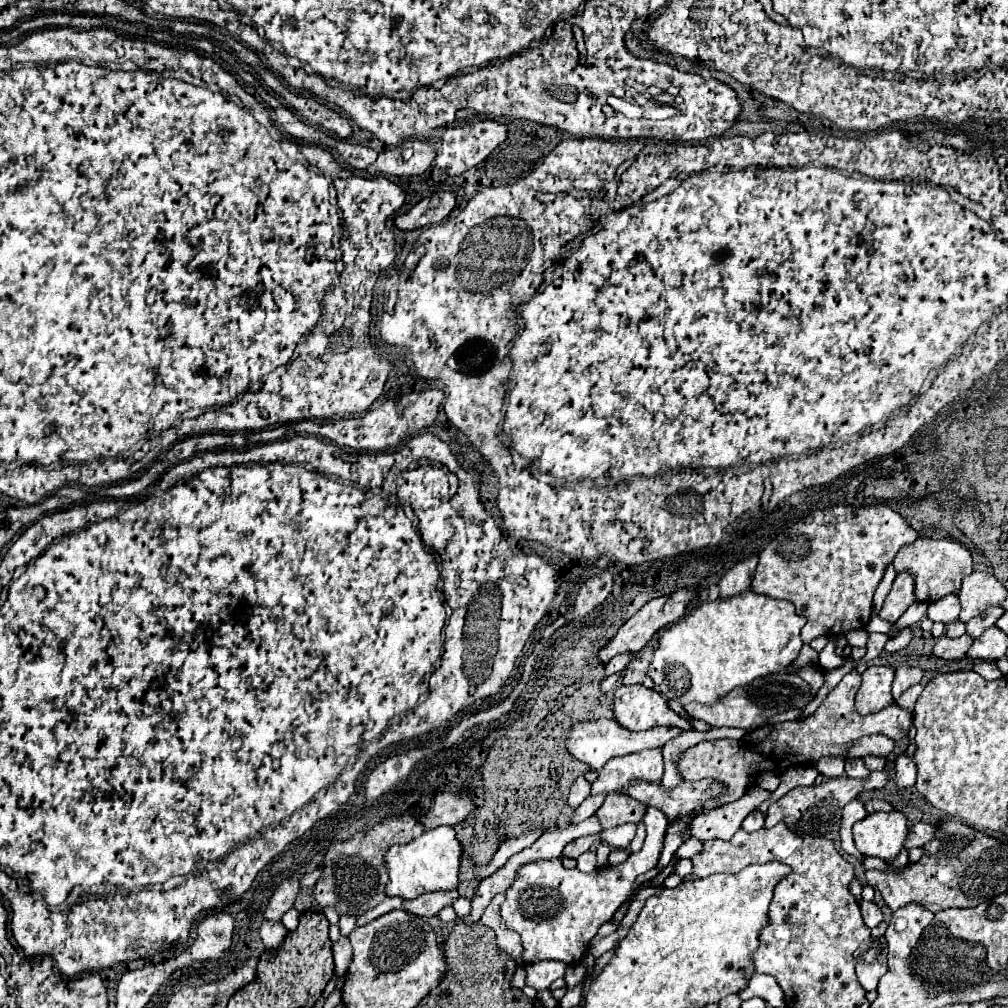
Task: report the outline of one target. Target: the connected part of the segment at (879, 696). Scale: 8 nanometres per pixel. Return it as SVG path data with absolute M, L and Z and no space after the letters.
M870 666L862 674L862 686L856 692L856 710L860 714L872 714L890 706L892 680L894 680L894 668Z

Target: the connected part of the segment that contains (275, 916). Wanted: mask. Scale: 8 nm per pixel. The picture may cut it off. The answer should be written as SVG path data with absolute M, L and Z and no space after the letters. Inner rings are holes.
M288 878L284 880L276 890L274 894L270 896L270 902L268 902L268 908L266 908L266 918L272 920L272 922L280 922L282 914L286 910L292 908L296 896L298 896L298 890L300 890L300 882L296 878Z

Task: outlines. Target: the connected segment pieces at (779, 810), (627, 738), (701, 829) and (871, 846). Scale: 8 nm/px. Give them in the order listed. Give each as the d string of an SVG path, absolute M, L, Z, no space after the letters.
M870 772L868 778L858 780L858 778L848 778L848 776L840 776L840 778L830 778L828 782L820 784L820 786L800 786L790 790L784 798L780 798L778 802L774 802L768 810L764 828L772 828L778 822L784 822L794 834L808 834L808 836L824 836L828 840L834 842L834 846L840 846L840 836L838 836L838 814L840 810L854 800L860 792L868 792L868 790L876 790L876 788L884 788L888 784L888 774L886 772Z
M598 718L598 720L576 722L566 736L564 748L572 758L588 764L592 770L600 770L610 758L640 752L640 750L650 750L650 748L662 748L670 738L678 734L682 734L680 728L648 728L644 732L630 732L630 730L624 730L616 720Z
M754 786L752 790L748 790L748 794L744 794L744 798L732 804L724 804L716 810L710 810L708 814L700 814L692 818L692 838L700 838L700 840L720 838L728 842L738 832L742 820L768 796L770 792L762 790L760 786Z
M874 812L852 826L854 844L864 856L882 860L894 858L908 834L906 816L902 812Z

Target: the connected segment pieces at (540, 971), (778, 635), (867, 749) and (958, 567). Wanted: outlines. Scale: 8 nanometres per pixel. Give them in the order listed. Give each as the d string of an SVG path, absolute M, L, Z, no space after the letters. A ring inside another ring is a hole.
M534 962L534 964L528 964L526 966L526 972L528 972L528 978L526 978L526 986L532 986L534 990L546 990L550 988L550 984L564 976L568 964L564 962Z
M746 590L730 598L700 602L694 612L666 628L654 648L648 676L654 688L668 700L712 704L736 686L746 686L754 678L780 672L790 666L804 642L800 630L806 618L796 614L788 600L776 600Z
M864 736L864 738L860 738L860 742L854 742L852 750L848 750L848 758L864 758L868 754L872 754L872 756L888 756L892 752L892 748L894 748L894 740L890 740L886 736Z
M918 538L912 544L904 546L894 556L896 572L908 570L916 580L916 600L918 602L936 602L946 594L956 594L960 590L960 582L966 574L972 572L972 556L968 548L950 540L934 540L934 538Z

